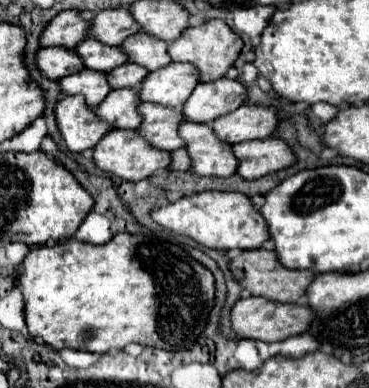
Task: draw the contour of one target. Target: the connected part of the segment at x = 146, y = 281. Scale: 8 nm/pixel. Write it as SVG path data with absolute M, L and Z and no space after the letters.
M116 234L106 244L90 244L70 238L52 248L32 248L18 266L16 288L24 294L26 326L32 338L46 342L54 350L74 348L96 354L124 350L132 342L172 352L190 350L208 324L216 296L212 272L192 258L180 244L162 240L154 234Z

